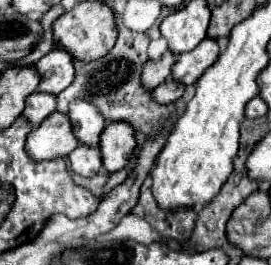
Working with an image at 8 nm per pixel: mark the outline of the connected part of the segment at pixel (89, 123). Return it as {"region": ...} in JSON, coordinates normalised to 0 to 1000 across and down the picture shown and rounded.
{"region":[[[266,381],[258,389],[258,449],[273,472],[273,509],[295,540],[362,547],[369,502],[384,487],[384,442],[354,396],[332,381]]]}

